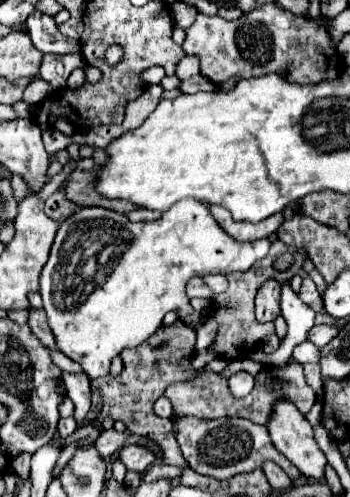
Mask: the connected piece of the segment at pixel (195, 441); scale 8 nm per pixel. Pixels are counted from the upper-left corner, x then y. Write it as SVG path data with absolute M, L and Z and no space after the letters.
M182 416L176 418L172 424L174 438L192 470L198 474L216 478L216 480L228 480L236 474L242 472L252 472L260 468L266 460L276 462L288 476L290 480L302 478L300 470L292 466L272 444L266 426L254 424L244 418L218 418L218 420L204 420L204 418L194 418L194 416Z

